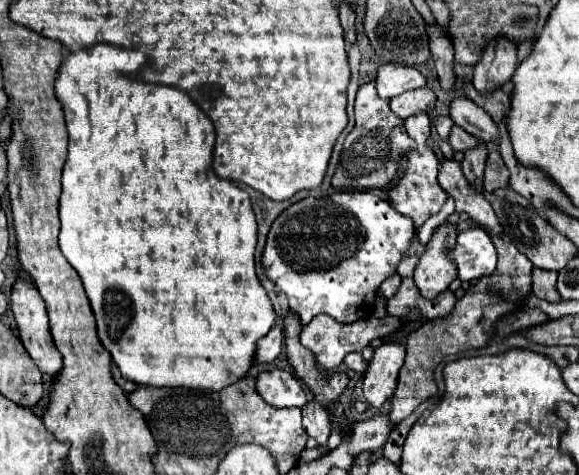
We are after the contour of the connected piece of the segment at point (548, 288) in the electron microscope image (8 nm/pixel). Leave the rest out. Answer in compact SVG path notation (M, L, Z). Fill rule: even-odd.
M534 268L532 270L532 294L548 302L560 302L562 298L556 292L556 278L558 278L558 272Z

